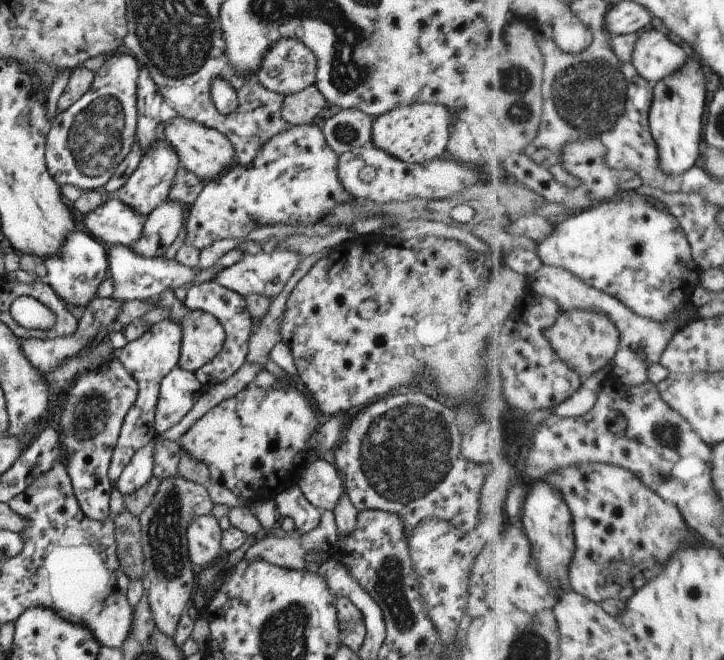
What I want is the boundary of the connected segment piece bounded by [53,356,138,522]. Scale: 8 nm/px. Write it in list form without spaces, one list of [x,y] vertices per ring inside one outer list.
[[[112,356],[106,366],[80,376],[66,392],[62,414],[55,427],[64,433],[62,448],[66,450],[66,470],[82,512],[90,520],[106,520],[110,516],[110,494],[114,485],[108,476],[109,464],[128,410],[138,398],[138,382],[126,372],[122,362]]]

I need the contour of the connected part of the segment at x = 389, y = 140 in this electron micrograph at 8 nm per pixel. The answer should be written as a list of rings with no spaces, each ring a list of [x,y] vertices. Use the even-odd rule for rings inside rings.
[[[416,102],[400,106],[374,118],[371,144],[407,163],[427,163],[447,155],[447,144],[452,129],[452,114],[440,103]]]

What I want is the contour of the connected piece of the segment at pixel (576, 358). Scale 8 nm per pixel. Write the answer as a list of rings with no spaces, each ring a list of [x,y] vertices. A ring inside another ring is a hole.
[[[594,310],[564,311],[560,320],[550,330],[550,338],[560,358],[578,374],[583,375],[584,379],[592,378],[606,366],[612,367],[623,341],[619,326],[616,326],[614,320],[608,314]]]

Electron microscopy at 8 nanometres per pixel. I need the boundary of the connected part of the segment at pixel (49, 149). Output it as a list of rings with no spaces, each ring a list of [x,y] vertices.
[[[123,50],[112,53],[100,70],[95,72],[90,90],[72,103],[72,106],[59,112],[50,132],[46,137],[46,166],[50,176],[55,178],[59,186],[72,185],[83,191],[103,191],[105,184],[112,178],[120,162],[130,154],[132,144],[137,137],[137,78],[140,65],[137,60]]]

